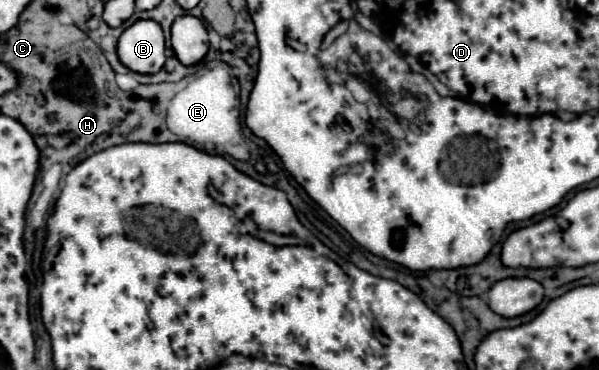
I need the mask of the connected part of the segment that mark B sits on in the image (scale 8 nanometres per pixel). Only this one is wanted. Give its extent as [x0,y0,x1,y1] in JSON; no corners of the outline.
[117,20,165,74]

